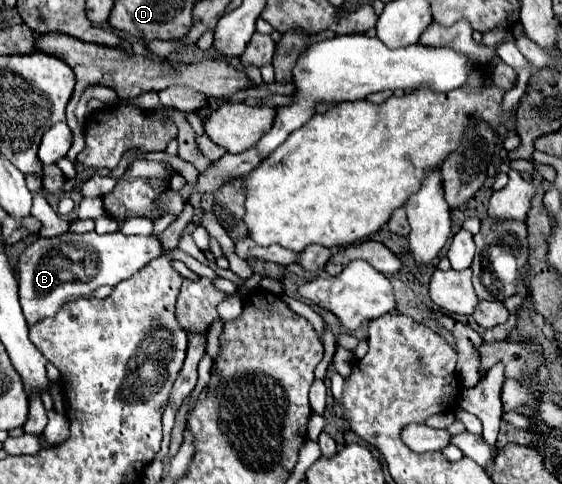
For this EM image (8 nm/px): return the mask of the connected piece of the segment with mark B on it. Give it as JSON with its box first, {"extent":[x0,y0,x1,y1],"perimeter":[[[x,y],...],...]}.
{"extent":[20,230,218,326],"perimeter":[[[120,230],[112,234],[62,234],[56,238],[36,238],[22,254],[20,254],[20,304],[26,316],[28,326],[34,322],[54,316],[56,310],[70,296],[86,296],[94,292],[98,286],[116,286],[118,282],[140,272],[148,260],[164,254],[170,260],[180,260],[199,276],[210,279],[218,275],[208,266],[179,249],[162,252],[156,236],[126,236]]]}

